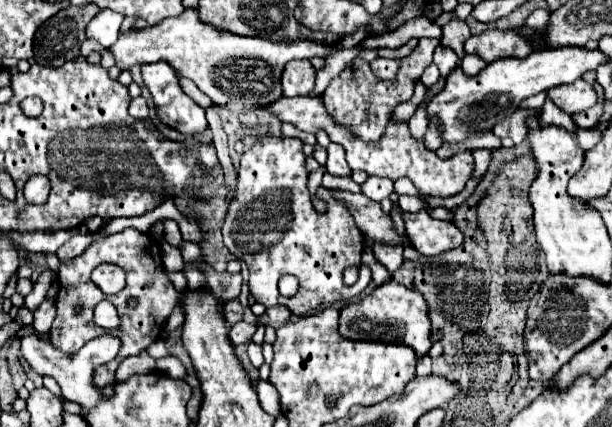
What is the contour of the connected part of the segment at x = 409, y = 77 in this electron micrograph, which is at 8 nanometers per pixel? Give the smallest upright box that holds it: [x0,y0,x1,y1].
[324,38,440,142]

